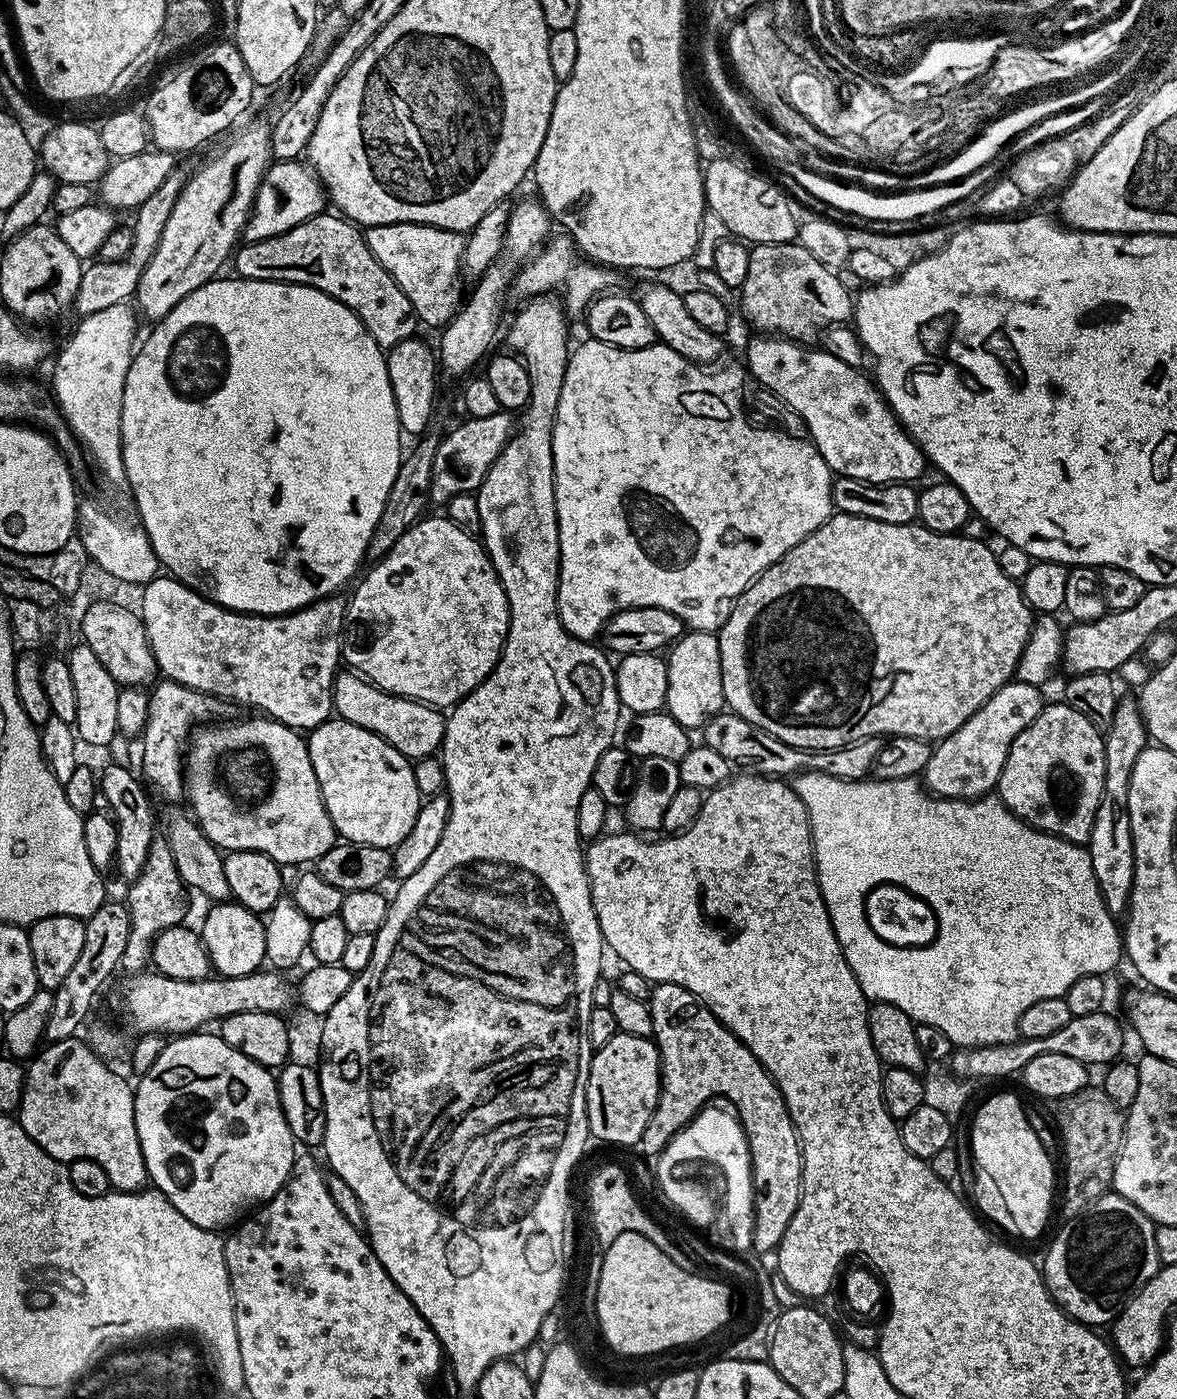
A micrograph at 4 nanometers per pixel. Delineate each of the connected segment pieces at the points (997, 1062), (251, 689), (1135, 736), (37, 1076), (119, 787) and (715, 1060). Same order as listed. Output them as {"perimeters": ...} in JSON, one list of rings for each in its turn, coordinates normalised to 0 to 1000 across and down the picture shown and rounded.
{"perimeters":[[[[935,722],[929,725],[912,726],[902,736],[899,736],[899,738],[892,740],[891,742],[867,743],[848,748],[815,750],[807,756],[810,763],[808,766],[811,770],[822,772],[850,771],[869,766],[871,761],[885,753],[905,753],[925,762],[940,762],[954,754],[955,748],[955,738],[949,729],[941,723]]],[[[145,410],[133,411],[132,415],[121,418],[120,423],[122,424],[119,426],[117,440],[122,444],[122,450],[126,454],[126,458],[137,484],[156,489],[169,495],[178,495],[179,497],[185,497],[191,502],[201,500],[204,503],[212,503],[212,505],[218,506],[214,508],[220,508],[223,511],[252,522],[268,520],[283,511],[282,491],[291,475],[291,452],[294,448],[294,432],[291,428],[288,429],[290,427],[288,425],[283,425],[274,429],[268,429],[267,431],[262,432],[251,437],[243,437],[240,440],[216,440],[212,437],[199,437],[196,435],[190,435],[187,432],[184,432],[181,429],[172,426],[172,424],[165,422],[164,420],[159,420],[155,416]]],[[[952,500],[946,508],[946,516],[940,521],[938,530],[938,541],[940,542],[940,553],[936,573],[933,573],[933,582],[929,585],[929,590],[926,593],[926,599],[923,604],[926,610],[926,616],[929,619],[929,628],[933,628],[933,636],[936,639],[936,645],[940,645],[940,650],[946,656],[952,656],[958,651],[958,643],[962,640],[963,633],[963,602],[960,593],[960,553],[963,550],[963,545],[967,545],[967,539],[976,534],[975,520],[969,510],[968,503],[964,500]]],[[[66,741],[38,747],[21,764],[20,782],[14,794],[14,801],[40,826],[54,832],[76,828],[90,836],[93,847],[98,851],[120,851],[125,847],[126,837],[114,799],[115,780],[111,773],[110,775],[91,761],[72,743]]],[[[92,546],[88,549],[88,553],[85,552],[83,555],[83,563],[87,567],[87,572],[93,575],[94,583],[99,587],[99,595],[100,596],[100,605],[99,605],[99,613],[97,615],[98,623],[102,623],[106,626],[106,630],[111,630],[118,626],[121,619],[124,616],[124,613],[127,610],[127,605],[129,601],[133,600],[133,589],[134,592],[134,586],[129,584],[129,575],[126,573],[126,569],[122,567],[123,561],[120,560],[116,555],[109,549],[105,549],[102,546]]],[[[557,703],[549,717],[554,728],[553,743],[556,743],[557,750],[561,752],[562,774],[561,786],[554,795],[546,814],[558,815],[558,818],[563,819],[573,811],[581,811],[579,806],[588,806],[588,799],[593,799],[602,793],[619,796],[624,802],[630,824],[634,825],[634,829],[636,826],[635,837],[639,843],[637,853],[641,867],[639,892],[655,896],[662,890],[664,882],[668,882],[668,876],[671,876],[671,871],[675,871],[675,865],[680,858],[680,814],[676,813],[668,788],[656,768],[646,761],[644,756],[641,756],[636,748],[602,721],[601,718],[596,718],[590,711],[586,711],[586,708],[575,703]]]]}

